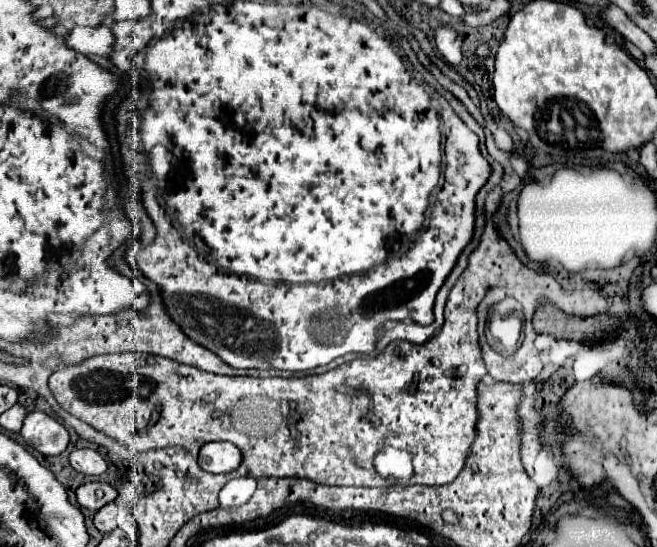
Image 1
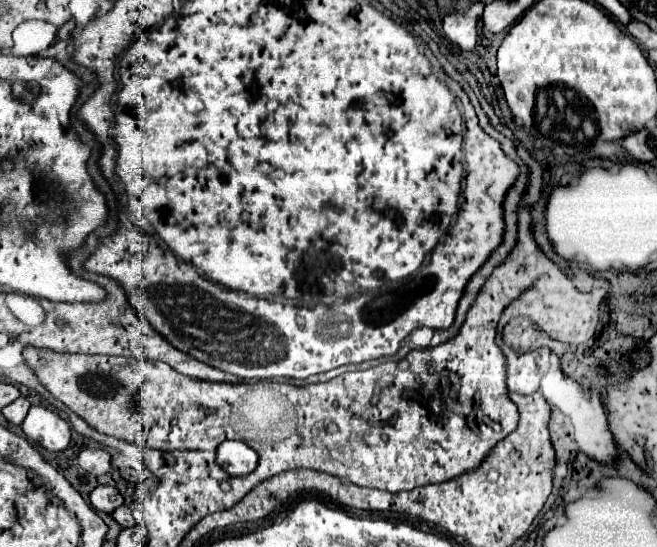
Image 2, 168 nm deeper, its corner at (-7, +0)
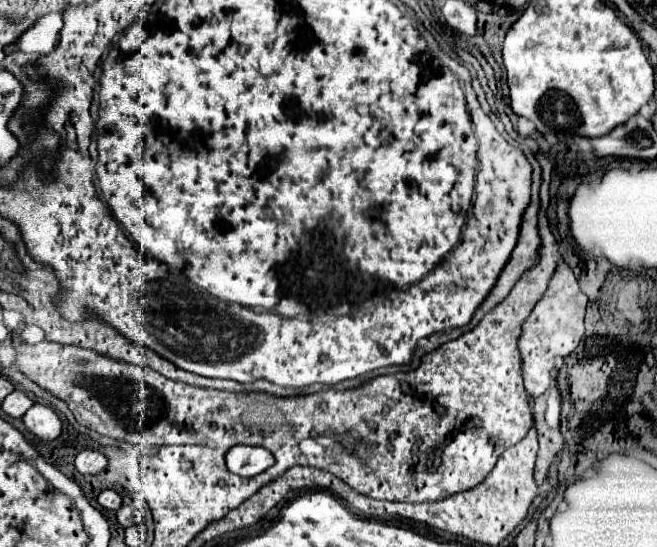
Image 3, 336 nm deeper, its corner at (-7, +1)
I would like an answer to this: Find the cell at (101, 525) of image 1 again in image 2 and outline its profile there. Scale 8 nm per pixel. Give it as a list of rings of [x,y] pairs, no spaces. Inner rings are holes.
[[[128,506],[116,508],[116,510],[112,512],[112,518],[114,518],[122,528],[128,528],[128,526],[134,526],[134,524],[136,524],[136,520],[134,520],[134,516],[132,516],[132,512],[130,512]]]

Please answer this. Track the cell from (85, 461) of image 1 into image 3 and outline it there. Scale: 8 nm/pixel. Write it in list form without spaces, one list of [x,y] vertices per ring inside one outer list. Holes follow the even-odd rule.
[[[82,451],[76,455],[76,469],[84,475],[96,475],[106,467],[108,459],[100,451]]]

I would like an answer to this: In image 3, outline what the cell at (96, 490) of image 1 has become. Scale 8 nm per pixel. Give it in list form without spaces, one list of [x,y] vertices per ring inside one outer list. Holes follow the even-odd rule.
[[[106,489],[106,491],[102,491],[102,493],[98,495],[98,503],[100,503],[104,509],[108,509],[108,511],[118,511],[120,505],[122,505],[122,499],[120,499],[120,495],[118,495],[116,491]]]

